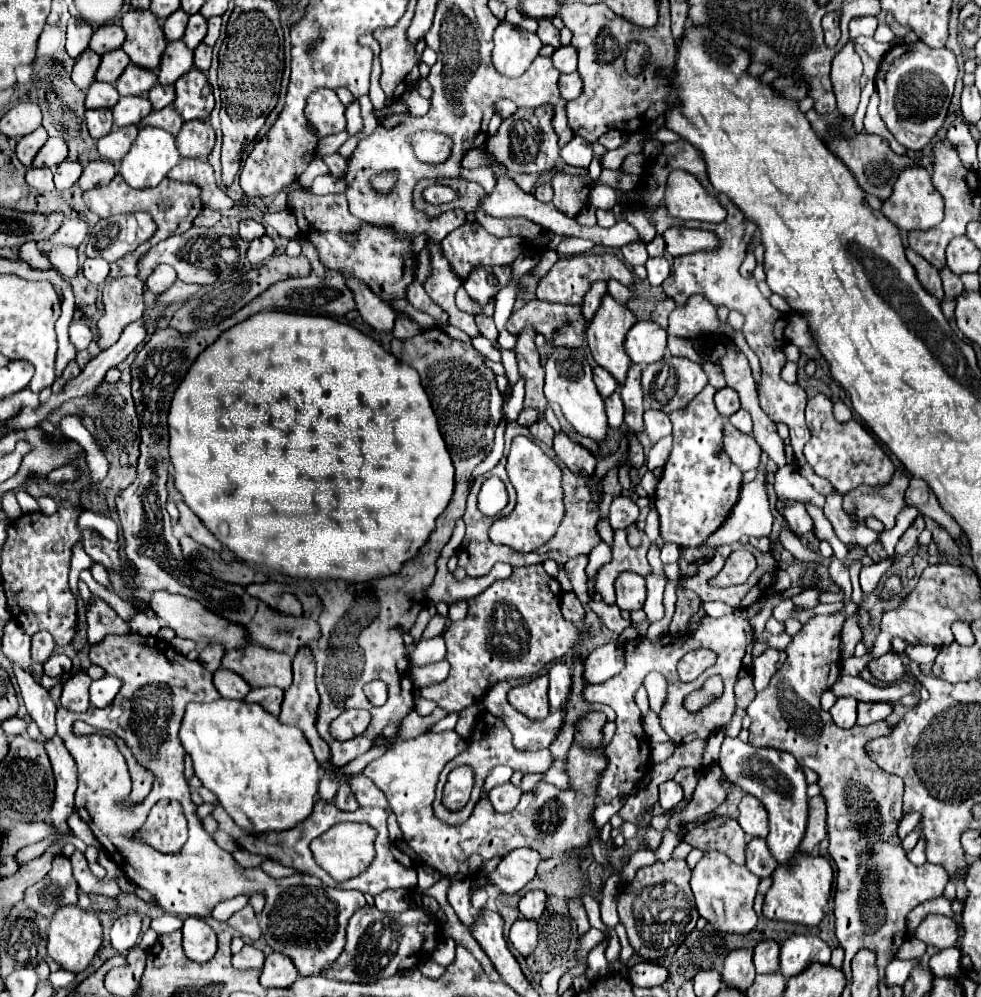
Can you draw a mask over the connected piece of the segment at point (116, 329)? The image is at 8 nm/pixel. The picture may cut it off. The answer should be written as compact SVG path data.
M116 277L110 279L104 285L102 291L102 303L104 303L104 313L96 321L98 329L98 345L100 349L108 349L114 345L130 323L138 321L142 317L144 301L142 301L142 287L144 281L136 277Z

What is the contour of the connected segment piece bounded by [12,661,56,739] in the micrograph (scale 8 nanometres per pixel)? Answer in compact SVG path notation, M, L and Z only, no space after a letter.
M12 661L12 669L14 669L14 677L18 681L18 687L20 687L20 693L24 697L24 705L28 709L30 719L40 727L42 737L50 739L50 735L56 733L56 725L54 725L56 707L48 695L48 689L40 687L32 679L32 675L28 671L24 671L20 665L16 665L14 661Z

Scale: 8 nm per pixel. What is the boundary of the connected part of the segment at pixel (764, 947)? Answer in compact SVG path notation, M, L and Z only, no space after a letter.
M764 939L754 947L754 967L756 973L776 973L778 971L780 945L774 939Z

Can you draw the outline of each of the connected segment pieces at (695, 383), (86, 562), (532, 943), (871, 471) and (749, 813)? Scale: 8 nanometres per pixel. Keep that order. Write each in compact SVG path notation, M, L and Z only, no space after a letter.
M666 355L664 359L648 365L642 371L642 387L644 387L646 405L652 407L652 409L666 411L666 413L686 407L704 389L706 383L708 383L708 379L706 379L706 373L700 367L700 363L694 363L694 361L684 359L684 357L676 359L672 355Z
M78 541L74 547L72 547L72 567L70 567L70 589L78 595L78 577L84 569L90 569L92 567L92 559L86 555L82 543Z
M520 917L514 921L512 929L510 929L510 941L512 945L526 957L528 953L532 953L536 949L536 941L538 941L538 927L536 921Z
M816 395L814 399L808 401L806 425L812 435L804 447L806 461L820 477L828 479L838 493L848 493L858 485L884 487L890 483L896 471L890 457L882 451L878 441L856 419L850 419L848 423L838 423L832 415L832 401L828 397Z
M744 795L738 805L738 823L750 837L766 837L768 835L768 813L764 811L764 805L752 797Z

